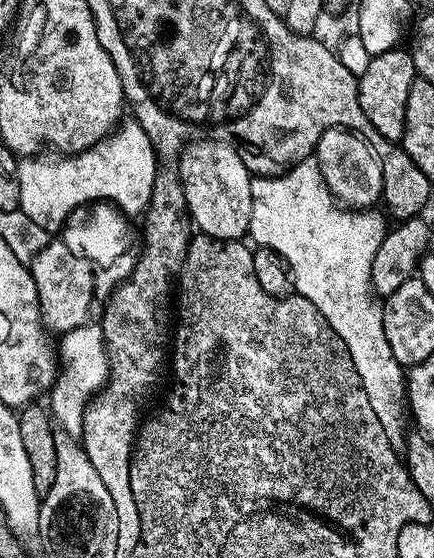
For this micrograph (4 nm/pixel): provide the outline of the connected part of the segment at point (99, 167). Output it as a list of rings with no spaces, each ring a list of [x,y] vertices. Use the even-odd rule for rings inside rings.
[[[133,118],[121,121],[113,134],[95,148],[77,154],[39,154],[19,159],[20,209],[37,225],[54,234],[67,223],[69,212],[89,200],[106,200],[130,218],[145,213],[154,192],[154,180],[160,174],[154,143]]]

